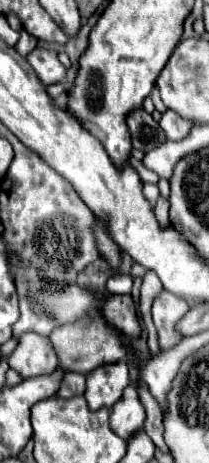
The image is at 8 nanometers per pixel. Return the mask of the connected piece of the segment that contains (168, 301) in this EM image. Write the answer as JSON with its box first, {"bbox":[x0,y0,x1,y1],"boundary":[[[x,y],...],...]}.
{"bbox":[153,291,187,349],"boundary":[[[163,291],[159,297],[153,301],[153,323],[159,335],[159,347],[161,349],[171,349],[177,345],[181,339],[175,337],[175,321],[187,313],[187,303],[173,293]]]}

